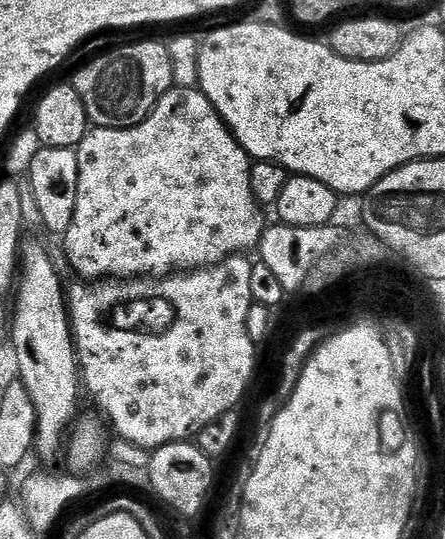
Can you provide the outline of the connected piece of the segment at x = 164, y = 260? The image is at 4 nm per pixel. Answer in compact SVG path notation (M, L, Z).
M174 86L167 91L161 101L151 110L151 116L144 123L138 123L135 127L95 127L88 130L88 133L77 146L77 154L79 157L79 176L77 177L77 209L73 209L73 225L69 225L67 234L62 236L61 243L67 246L67 259L71 262L71 267L76 271L78 278L83 281L103 281L108 277L113 279L137 279L140 277L166 277L176 273L185 271L197 271L200 267L212 267L214 263L221 262L222 259L228 259L231 255L241 255L251 253L259 246L259 241L265 230L265 222L263 223L264 212L253 197L253 189L249 189L249 173L251 172L251 164L253 162L245 148L235 139L235 134L225 125L223 118L217 113L217 109L213 109L213 105L209 101L209 97L205 97L203 92L195 87L178 87Z

